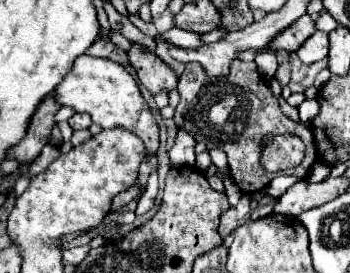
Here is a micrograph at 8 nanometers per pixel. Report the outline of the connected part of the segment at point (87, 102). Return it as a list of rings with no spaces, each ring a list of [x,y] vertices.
[[[79,56],[73,62],[71,72],[63,78],[63,82],[55,88],[55,100],[63,106],[71,106],[75,112],[91,114],[93,122],[103,128],[123,126],[137,134],[145,142],[147,156],[155,154],[159,148],[159,128],[157,122],[143,100],[137,82],[133,76],[113,60],[107,58],[93,58],[93,56]]]

